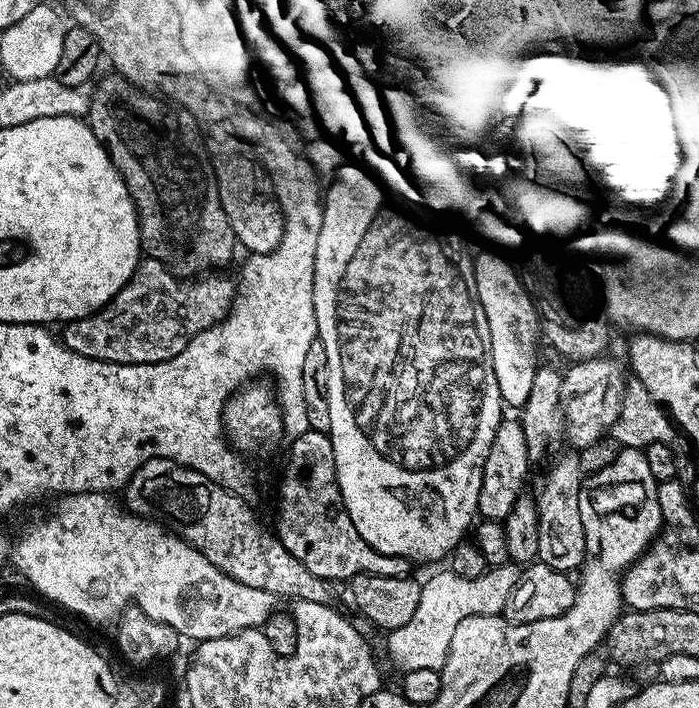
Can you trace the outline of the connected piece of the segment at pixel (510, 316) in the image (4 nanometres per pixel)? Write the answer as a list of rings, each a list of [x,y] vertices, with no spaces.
[[[503,255],[500,256],[475,257],[472,283],[478,302],[486,314],[488,345],[492,355],[494,378],[498,380],[498,394],[507,407],[509,404],[510,407],[520,410],[530,398],[530,389],[534,387],[534,374],[541,363],[542,321],[532,305],[532,297],[520,281],[517,269],[509,261],[508,265],[503,260]]]

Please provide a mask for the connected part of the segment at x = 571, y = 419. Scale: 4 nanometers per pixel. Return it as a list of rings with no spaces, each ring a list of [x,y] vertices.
[[[597,358],[573,363],[569,367],[572,369],[568,373],[565,371],[560,381],[560,402],[564,413],[566,440],[576,450],[601,443],[620,419],[626,391],[626,368],[623,363],[620,365],[618,361],[608,359]]]

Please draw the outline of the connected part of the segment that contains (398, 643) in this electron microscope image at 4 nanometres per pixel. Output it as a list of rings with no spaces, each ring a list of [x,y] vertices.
[[[509,562],[489,567],[478,579],[462,578],[449,568],[442,568],[442,571],[425,579],[421,583],[418,607],[413,617],[405,626],[391,629],[387,635],[388,652],[395,664],[404,672],[439,671],[449,656],[451,639],[459,623],[472,616],[501,615],[522,576],[521,565]]]

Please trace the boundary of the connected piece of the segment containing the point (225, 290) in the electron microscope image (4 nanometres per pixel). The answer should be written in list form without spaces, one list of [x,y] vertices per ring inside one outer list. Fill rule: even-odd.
[[[147,258],[141,259],[140,267],[114,294],[112,301],[106,306],[102,306],[94,314],[90,314],[81,320],[69,320],[63,325],[62,343],[74,354],[82,354],[82,358],[94,358],[102,362],[111,364],[157,364],[166,362],[186,346],[198,335],[199,332],[210,330],[214,325],[219,324],[232,309],[232,299],[236,296],[235,283],[230,279],[227,280],[224,274],[212,274],[208,276],[201,284],[188,284],[187,279],[177,278],[157,260]]]

